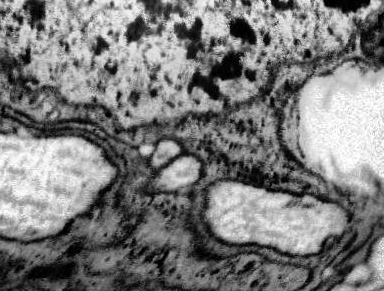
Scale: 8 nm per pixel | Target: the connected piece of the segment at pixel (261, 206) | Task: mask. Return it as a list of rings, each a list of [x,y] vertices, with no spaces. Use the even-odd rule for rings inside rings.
[[[220,180],[208,188],[204,220],[210,232],[228,244],[256,244],[290,256],[314,256],[324,250],[328,238],[340,240],[350,232],[350,212],[340,204],[312,194],[268,190],[236,180]]]

